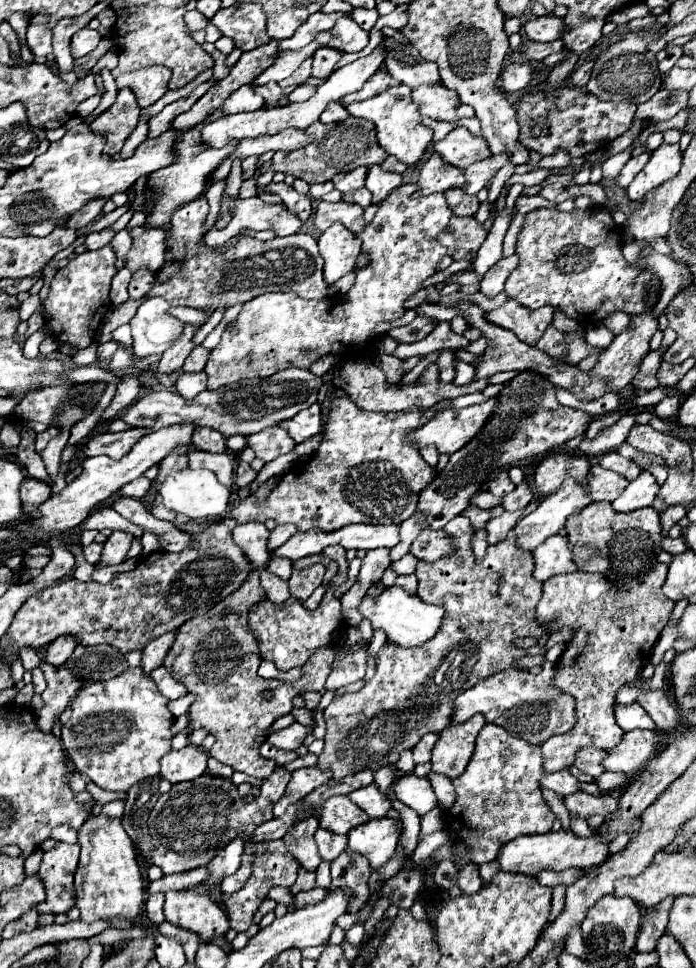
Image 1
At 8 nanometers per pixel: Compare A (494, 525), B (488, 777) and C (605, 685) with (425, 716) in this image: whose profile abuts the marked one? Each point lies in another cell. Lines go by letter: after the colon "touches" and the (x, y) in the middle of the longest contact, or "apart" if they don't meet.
A: touches (502, 539)
B: apart
C: touches (535, 610)

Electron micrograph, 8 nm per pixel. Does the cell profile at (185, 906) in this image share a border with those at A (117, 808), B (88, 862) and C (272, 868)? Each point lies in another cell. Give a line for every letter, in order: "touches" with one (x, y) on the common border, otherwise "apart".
A: apart
B: apart
C: touches (225, 912)

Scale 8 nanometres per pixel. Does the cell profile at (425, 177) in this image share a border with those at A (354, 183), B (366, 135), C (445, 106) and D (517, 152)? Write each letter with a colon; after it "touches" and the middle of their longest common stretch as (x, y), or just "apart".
A: apart
B: apart
C: apart
D: apart

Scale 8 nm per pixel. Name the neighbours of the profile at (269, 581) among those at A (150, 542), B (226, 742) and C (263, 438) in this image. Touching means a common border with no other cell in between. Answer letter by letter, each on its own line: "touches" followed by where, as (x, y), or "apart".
A: apart
B: touches (260, 583)
C: apart

